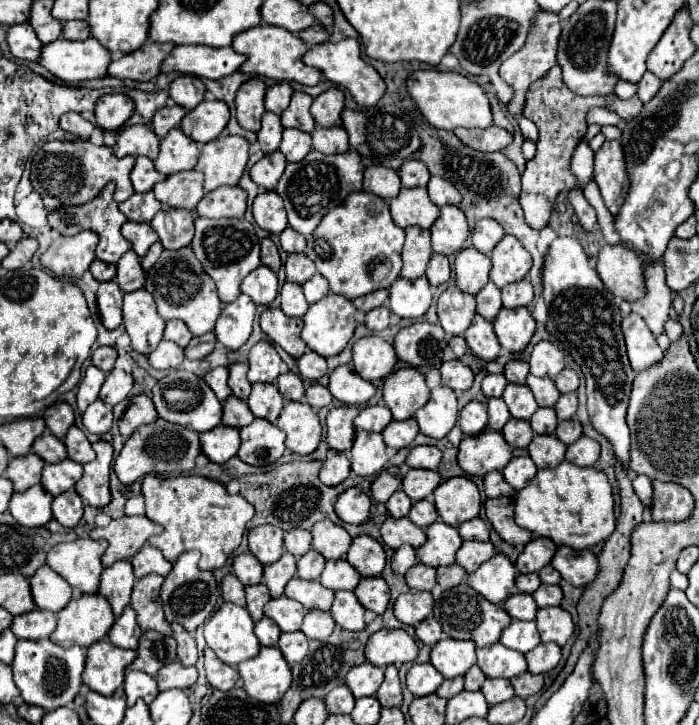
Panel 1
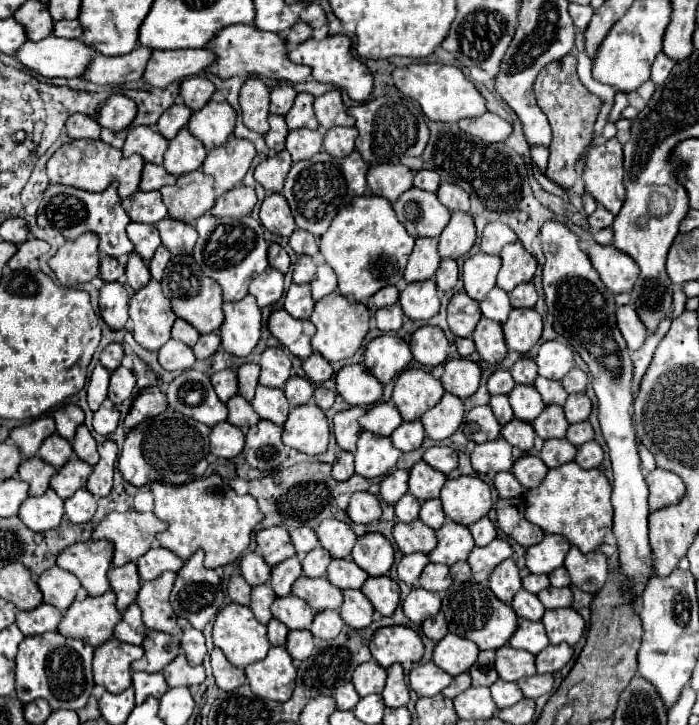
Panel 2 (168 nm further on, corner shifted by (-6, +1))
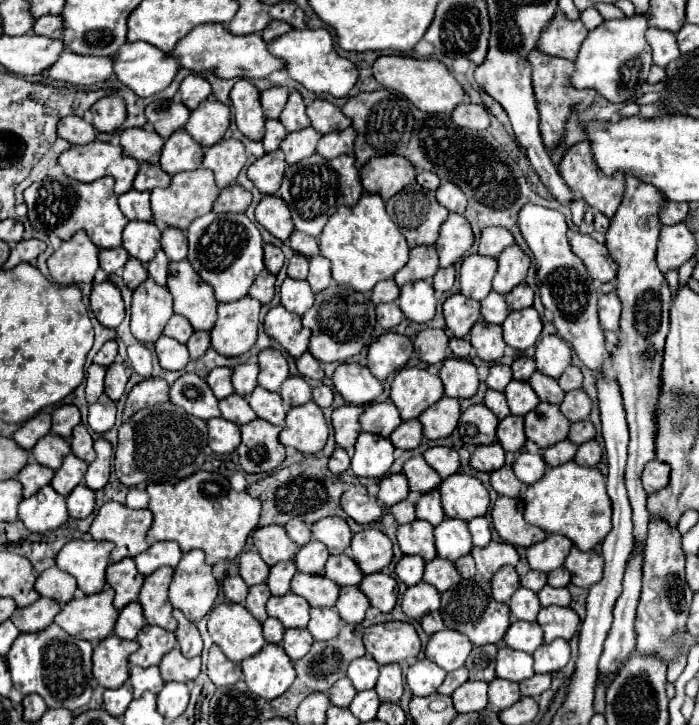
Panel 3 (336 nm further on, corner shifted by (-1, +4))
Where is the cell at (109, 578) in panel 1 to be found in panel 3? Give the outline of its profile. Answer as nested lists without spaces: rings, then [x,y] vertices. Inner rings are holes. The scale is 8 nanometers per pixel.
[[[124,558],[124,560],[114,562],[106,568],[106,582],[116,592],[114,606],[118,610],[122,610],[126,604],[130,604],[138,598],[144,576],[136,570],[136,564],[132,558]]]

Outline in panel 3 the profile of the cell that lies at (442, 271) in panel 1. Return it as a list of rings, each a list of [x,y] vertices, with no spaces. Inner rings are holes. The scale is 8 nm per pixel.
[[[454,266],[438,268],[438,272],[434,274],[434,280],[432,280],[434,290],[438,290],[438,292],[448,292],[448,290],[452,288],[452,284],[454,284],[454,278],[456,278]]]

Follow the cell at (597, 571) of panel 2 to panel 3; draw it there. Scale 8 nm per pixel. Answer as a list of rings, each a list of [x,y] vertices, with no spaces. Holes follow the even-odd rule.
[[[576,546],[570,548],[570,554],[566,556],[564,568],[572,574],[572,584],[580,588],[590,588],[592,584],[600,582],[602,578],[602,556],[598,556],[594,550],[582,552]]]

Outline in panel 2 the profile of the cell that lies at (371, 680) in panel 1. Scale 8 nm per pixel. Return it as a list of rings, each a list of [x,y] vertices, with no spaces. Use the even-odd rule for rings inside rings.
[[[367,661],[367,663],[361,663],[355,671],[353,671],[353,685],[359,693],[359,697],[365,697],[369,695],[371,691],[383,691],[385,687],[385,669],[375,663],[375,661]]]

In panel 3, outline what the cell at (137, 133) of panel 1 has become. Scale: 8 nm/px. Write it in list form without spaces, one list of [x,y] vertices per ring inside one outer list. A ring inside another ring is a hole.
[[[128,128],[128,130],[120,132],[120,146],[122,146],[124,154],[134,156],[138,162],[158,164],[164,140],[152,130]]]

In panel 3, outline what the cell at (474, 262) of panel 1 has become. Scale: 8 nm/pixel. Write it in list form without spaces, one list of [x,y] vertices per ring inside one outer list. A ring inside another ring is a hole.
[[[470,254],[462,260],[460,286],[462,294],[472,300],[482,300],[492,290],[492,276],[496,272],[496,260],[480,254]]]

